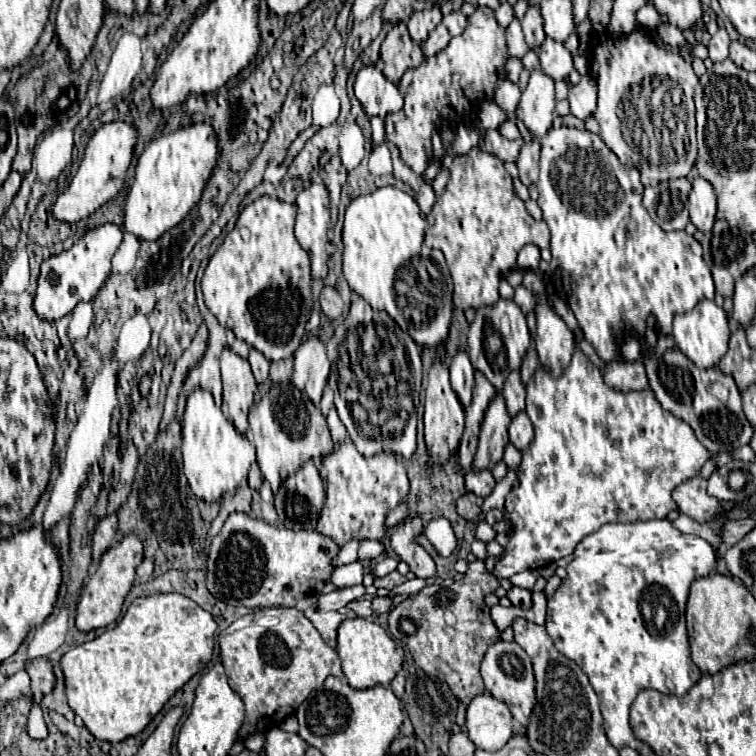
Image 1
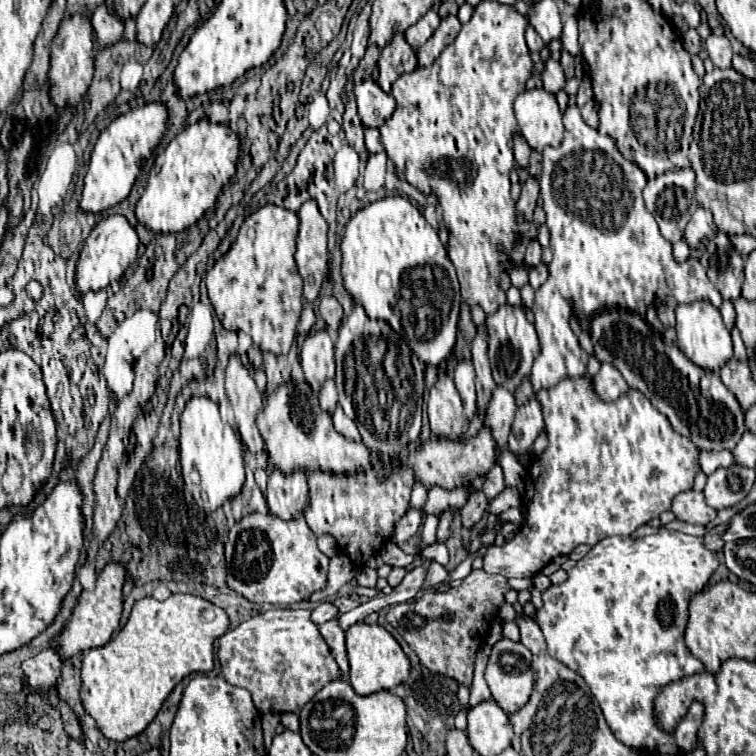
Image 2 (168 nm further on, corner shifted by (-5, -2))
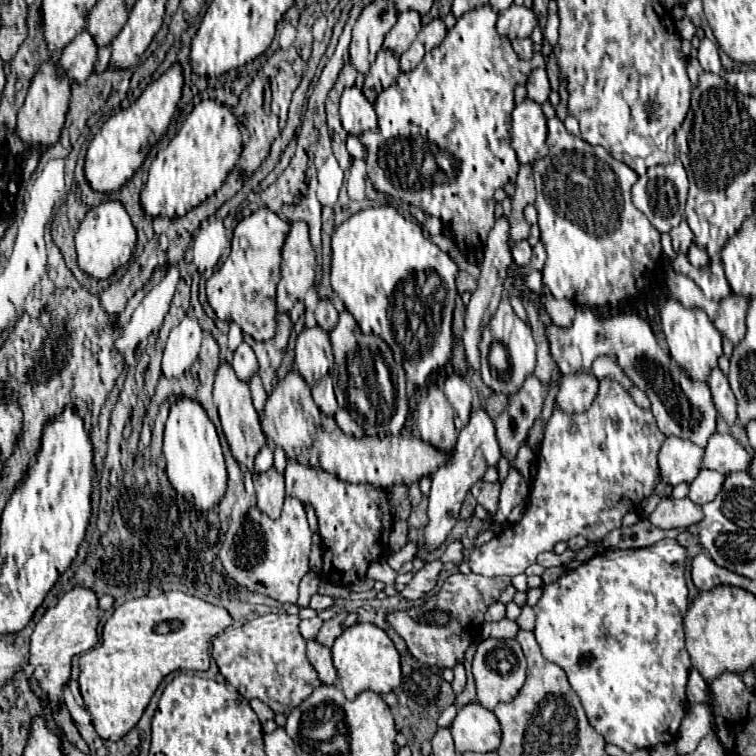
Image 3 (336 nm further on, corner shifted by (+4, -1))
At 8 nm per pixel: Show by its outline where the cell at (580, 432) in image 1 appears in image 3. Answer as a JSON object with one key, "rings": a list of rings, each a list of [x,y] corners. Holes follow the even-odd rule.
{"rings":[[[601,379],[599,393],[589,411],[571,415],[555,409],[553,417],[545,427],[545,437],[541,441],[543,453],[541,449],[537,453],[537,475],[533,477],[531,483],[527,513],[519,523],[509,525],[507,529],[497,533],[491,541],[479,545],[471,553],[469,557],[471,571],[485,577],[519,575],[529,565],[535,563],[539,553],[553,551],[555,543],[569,541],[575,535],[583,535],[593,543],[605,537],[611,529],[621,527],[623,515],[629,513],[633,507],[637,507],[645,497],[653,493],[667,497],[671,493],[671,487],[663,485],[657,479],[657,451],[661,449],[663,441],[665,435],[661,435],[653,419],[653,413],[635,405],[631,395],[617,381],[611,379]]]}

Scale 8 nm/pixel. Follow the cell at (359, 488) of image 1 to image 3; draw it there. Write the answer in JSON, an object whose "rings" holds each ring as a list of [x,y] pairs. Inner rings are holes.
{"rings":[[[299,461],[287,463],[285,485],[287,495],[297,495],[303,503],[311,503],[317,513],[319,535],[323,539],[323,579],[343,587],[365,579],[369,565],[383,557],[389,543],[393,515],[387,491],[375,489],[369,483],[341,481],[323,469],[313,469]]]}

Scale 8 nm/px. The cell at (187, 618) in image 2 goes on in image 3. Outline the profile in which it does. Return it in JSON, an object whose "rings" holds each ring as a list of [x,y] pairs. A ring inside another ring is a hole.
{"rings":[[[167,591],[157,597],[139,597],[123,603],[113,611],[113,615],[107,619],[105,627],[105,641],[101,641],[97,647],[89,649],[81,655],[81,695],[85,701],[87,711],[93,717],[93,725],[97,733],[103,739],[119,741],[125,733],[129,733],[137,721],[141,719],[145,707],[149,705],[157,685],[163,681],[165,675],[177,669],[187,671],[207,671],[209,669],[209,643],[211,637],[219,635],[233,623],[231,615],[225,607],[211,605],[203,599],[191,597],[181,591]]]}

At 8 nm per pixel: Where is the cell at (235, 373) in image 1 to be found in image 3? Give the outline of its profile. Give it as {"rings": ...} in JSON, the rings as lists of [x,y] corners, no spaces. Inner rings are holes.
{"rings":[[[223,363],[215,375],[215,387],[213,387],[213,401],[219,409],[219,417],[221,417],[221,427],[225,433],[225,439],[229,443],[231,455],[233,459],[241,465],[241,469],[249,469],[253,471],[253,461],[255,455],[267,445],[265,433],[261,429],[259,423],[259,415],[251,403],[251,391],[249,385],[241,379],[237,379],[233,367],[229,367],[229,363]]]}

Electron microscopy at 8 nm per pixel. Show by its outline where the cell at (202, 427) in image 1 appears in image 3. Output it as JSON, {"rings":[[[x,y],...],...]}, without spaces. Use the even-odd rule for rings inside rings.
{"rings":[[[183,397],[171,405],[169,419],[165,423],[163,457],[167,461],[167,477],[171,487],[191,501],[199,511],[207,511],[221,501],[227,487],[223,451],[215,425],[209,421],[205,409],[197,401]]]}

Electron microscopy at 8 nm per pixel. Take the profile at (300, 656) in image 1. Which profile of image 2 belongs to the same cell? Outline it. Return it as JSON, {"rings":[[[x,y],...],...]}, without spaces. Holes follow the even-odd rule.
{"rings":[[[274,608],[252,616],[220,638],[218,658],[224,678],[234,686],[246,688],[260,714],[298,714],[316,692],[342,676],[326,640],[310,620],[308,610]]]}

